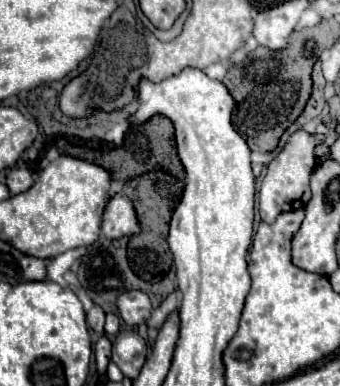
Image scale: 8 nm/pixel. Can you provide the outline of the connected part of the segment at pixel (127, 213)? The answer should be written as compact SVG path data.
M114 195L108 201L102 217L102 233L108 239L132 237L140 233L140 225L132 201L126 201L122 195Z

